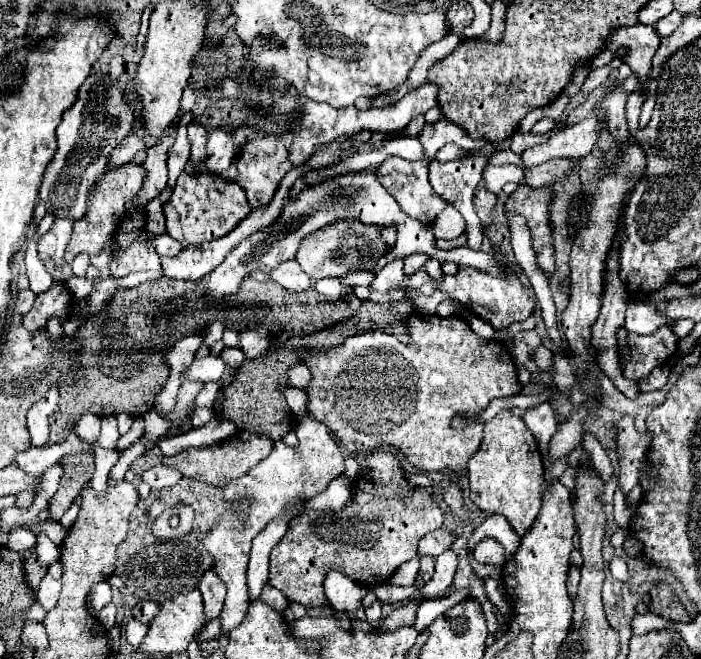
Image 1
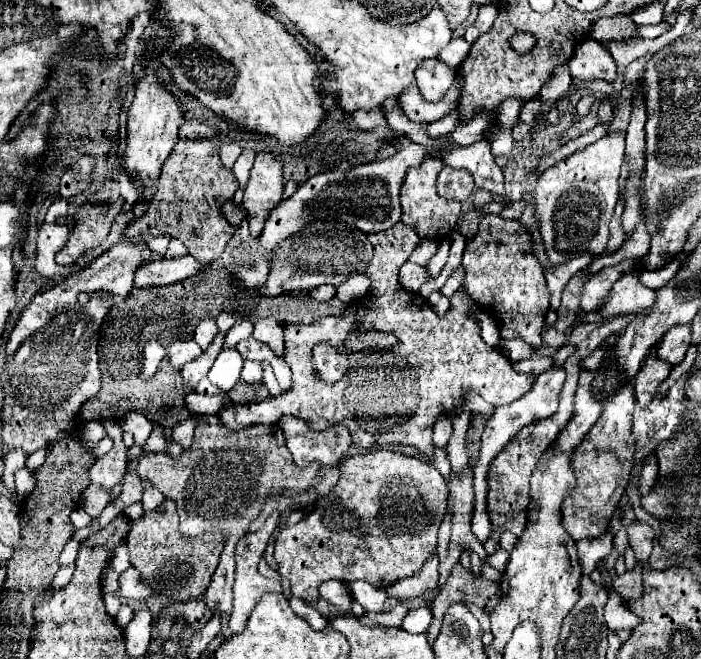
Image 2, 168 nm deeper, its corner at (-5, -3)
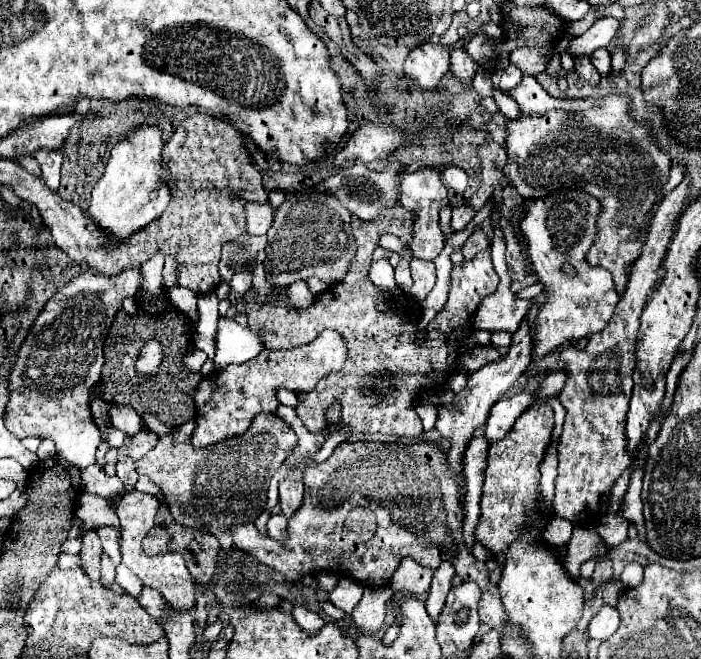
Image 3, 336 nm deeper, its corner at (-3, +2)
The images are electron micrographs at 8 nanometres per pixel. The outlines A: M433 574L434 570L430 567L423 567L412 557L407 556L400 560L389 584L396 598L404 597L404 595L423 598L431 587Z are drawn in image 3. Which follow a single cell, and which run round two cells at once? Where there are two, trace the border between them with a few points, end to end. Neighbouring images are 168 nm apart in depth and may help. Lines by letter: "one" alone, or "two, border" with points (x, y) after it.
A: one

